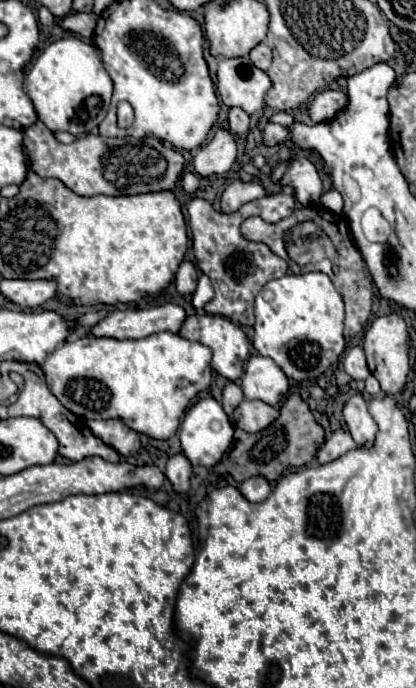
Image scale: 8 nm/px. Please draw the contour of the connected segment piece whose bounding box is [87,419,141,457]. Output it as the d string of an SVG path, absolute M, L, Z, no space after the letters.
M115 419L89 421L87 425L109 447L115 447L115 451L119 451L121 457L133 457L139 451L139 447L141 447L139 435L135 431L131 431L123 421L115 421Z

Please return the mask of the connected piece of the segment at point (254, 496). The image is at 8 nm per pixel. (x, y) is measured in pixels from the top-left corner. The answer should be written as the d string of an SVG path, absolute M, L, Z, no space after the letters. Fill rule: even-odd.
M251 477L247 481L241 483L239 491L243 493L243 497L251 503L261 503L263 499L267 499L267 495L271 493L271 485L267 483L267 479L263 477Z

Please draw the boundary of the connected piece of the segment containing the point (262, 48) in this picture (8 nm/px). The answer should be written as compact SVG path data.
M259 43L259 45L251 51L251 61L253 61L255 67L259 67L261 71L267 71L267 69L269 69L271 59L273 59L271 49L269 49L269 45L265 45L265 43Z

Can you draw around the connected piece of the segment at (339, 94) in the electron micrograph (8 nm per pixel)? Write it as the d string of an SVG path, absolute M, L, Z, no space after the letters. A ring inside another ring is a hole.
M325 89L321 93L317 93L309 105L309 117L311 121L315 123L321 123L321 121L329 121L333 119L343 107L347 105L347 93L337 89Z

